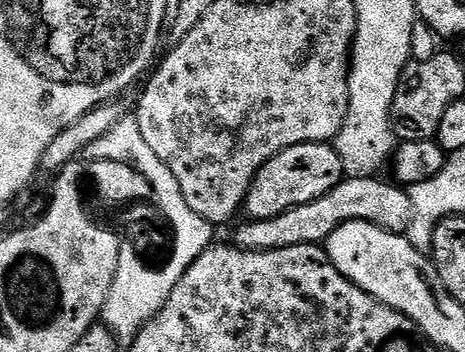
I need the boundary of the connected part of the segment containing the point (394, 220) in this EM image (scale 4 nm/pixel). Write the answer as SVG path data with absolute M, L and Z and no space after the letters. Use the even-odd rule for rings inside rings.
M350 176L341 180L339 186L335 186L335 190L323 194L323 198L315 198L315 202L295 206L275 218L249 220L237 232L236 247L262 252L300 244L321 244L340 224L352 220L366 220L388 232L408 233L413 217L409 193L404 187L388 179L387 181L381 179L371 176Z

